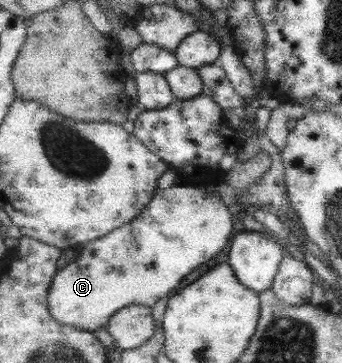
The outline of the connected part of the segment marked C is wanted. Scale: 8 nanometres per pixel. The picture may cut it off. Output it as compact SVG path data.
M180 183L158 189L154 199L138 218L102 238L96 238L85 244L80 255L59 271L48 294L48 308L60 324L90 332L107 327L110 319L125 307L132 305L151 307L162 297L166 295L170 297L170 291L178 289L184 275L190 277L190 273L196 267L218 255L230 243L232 233L234 233L234 209L226 206L218 193L194 186L183 187Z

